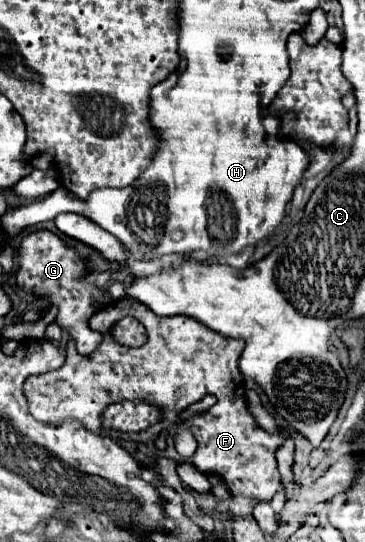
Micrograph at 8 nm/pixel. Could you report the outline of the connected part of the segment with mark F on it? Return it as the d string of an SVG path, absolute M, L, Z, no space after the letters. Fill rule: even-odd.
M124 298L124 300L118 300L118 302L110 302L106 308L100 308L90 318L88 324L90 324L90 328L96 328L104 336L102 344L92 354L80 356L74 350L72 342L70 342L68 348L66 348L66 362L64 362L62 368L26 378L26 382L24 382L24 394L26 394L28 406L30 406L30 412L34 414L34 418L40 420L40 422L50 422L50 424L62 422L66 418L84 422L88 416L100 416L102 410L108 404L116 404L116 402L122 402L122 400L132 400L134 396L156 396L156 404L162 408L164 420L158 422L156 426L150 426L148 430L144 430L140 434L130 434L130 440L136 440L136 442L154 442L154 438L160 436L162 430L166 430L168 432L166 442L170 446L170 456L176 460L176 464L188 462L188 464L196 466L202 474L206 474L206 476L218 476L220 480L224 480L224 484L228 486L228 490L232 494L232 502L230 502L230 508L228 508L230 518L234 522L240 522L240 520L252 522L254 520L254 516L252 516L254 506L258 502L272 500L274 494L280 490L282 482L280 482L280 474L278 474L278 468L276 468L274 452L288 438L288 434L286 432L282 432L282 434L270 434L270 432L262 430L258 426L258 422L254 420L254 416L248 412L244 378L242 378L240 368L238 368L238 358L240 358L240 354L244 350L244 340L226 338L226 336L210 330L208 326L200 324L198 320L194 320L190 316L168 316L168 318L156 316L152 310L148 310L144 304L140 304L134 298ZM122 316L132 316L140 324L146 326L148 342L144 346L140 346L140 348L124 348L124 346L116 344L116 340L112 338L112 328L114 328L114 324ZM206 394L216 396L218 402L210 410L206 410L206 412L202 412L202 414L198 414L198 416L188 418L188 420L182 422L180 420L180 412L184 412L190 404L202 400ZM180 426L190 428L194 432L196 440L198 440L198 450L190 458L182 458L182 456L178 456L172 450L172 438L174 438L174 432Z

